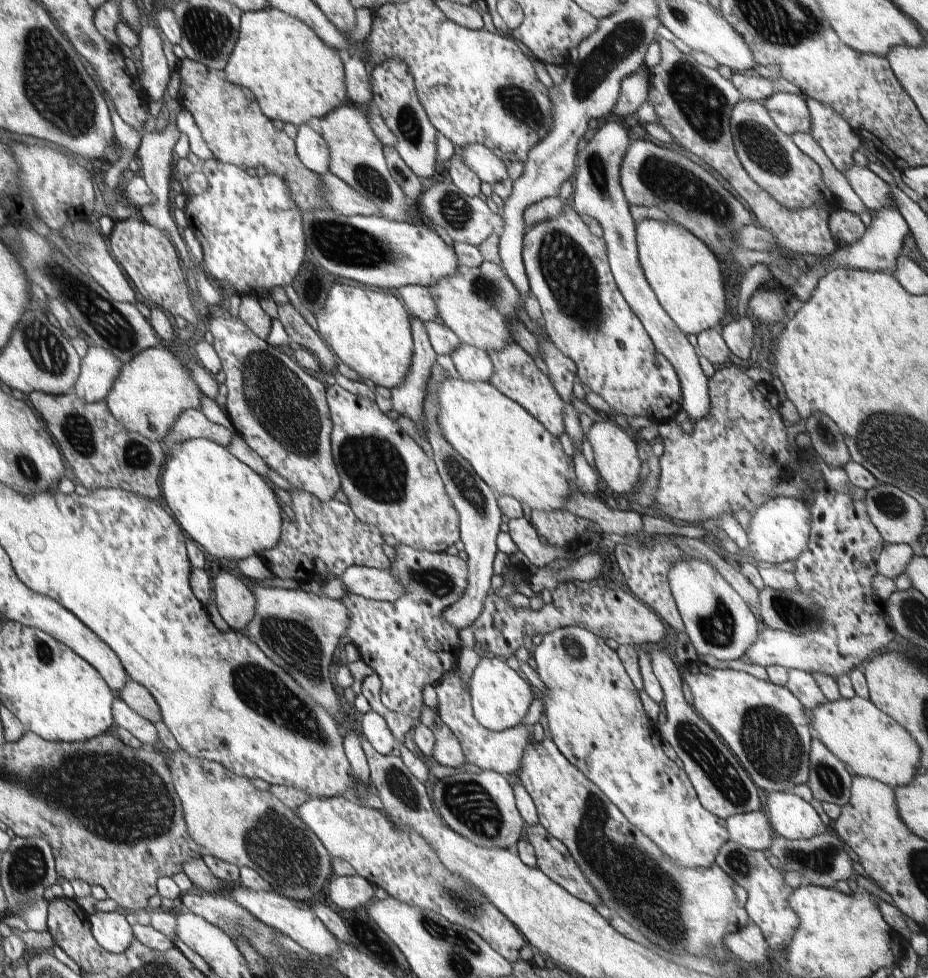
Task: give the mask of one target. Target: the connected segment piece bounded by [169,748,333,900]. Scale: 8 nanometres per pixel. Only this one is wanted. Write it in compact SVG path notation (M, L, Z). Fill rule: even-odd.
M182 748L169 752L169 757L172 757L173 782L183 803L186 827L203 853L210 853L239 868L253 868L270 883L274 891L292 900L310 900L326 888L333 867L329 850L317 834L276 795L269 790L258 790L250 784L250 779L235 775L220 763L193 757Z

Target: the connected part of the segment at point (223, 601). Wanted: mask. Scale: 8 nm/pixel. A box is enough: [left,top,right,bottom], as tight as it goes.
[213,572,255,632]

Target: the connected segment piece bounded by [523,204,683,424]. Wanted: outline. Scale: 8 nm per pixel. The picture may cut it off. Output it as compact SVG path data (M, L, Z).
M572 204L566 206L565 212L559 217L550 221L539 222L532 228L527 228L526 236L523 238L523 263L526 267L528 282L531 287L530 295L534 295L541 306L542 322L549 339L558 350L562 351L562 354L567 355L568 358L571 358L579 366L579 377L587 392L599 394L611 406L615 414L623 414L626 417L646 416L646 418L650 418L658 424L674 419L676 414L681 411L680 408L683 407L683 392L680 392L681 382L679 381L678 372L672 366L672 363L656 350L651 335L647 333L642 320L631 309L630 303L619 289L618 282L616 282L615 275L611 270L608 246L605 240L592 232L580 214L573 209Z

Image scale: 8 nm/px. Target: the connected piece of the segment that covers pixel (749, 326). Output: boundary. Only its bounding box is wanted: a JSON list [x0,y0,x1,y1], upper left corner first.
[721,313,756,360]

